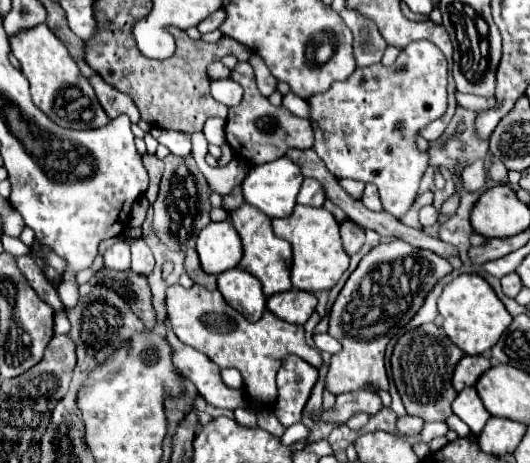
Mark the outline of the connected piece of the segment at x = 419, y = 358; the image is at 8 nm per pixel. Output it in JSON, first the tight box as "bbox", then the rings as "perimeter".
{"bbox":[390,323,464,421],"perimeter":[[[436,323],[420,325],[398,339],[390,357],[392,377],[408,415],[420,417],[424,421],[446,421],[452,415],[450,405],[458,395],[452,387],[452,373],[462,355],[464,353],[446,337],[442,327]]]}

